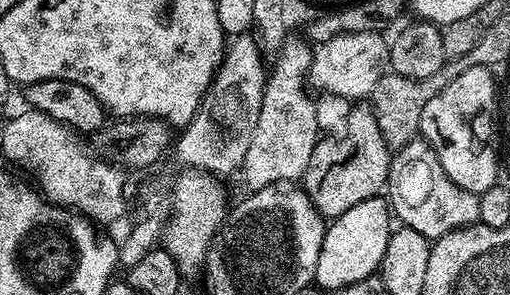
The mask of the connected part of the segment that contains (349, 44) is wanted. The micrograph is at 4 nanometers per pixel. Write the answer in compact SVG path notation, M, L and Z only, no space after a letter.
M349 32L340 34L314 48L314 57L308 77L311 89L322 88L323 93L339 96L351 102L362 102L371 95L378 79L388 64L388 40L376 32Z

